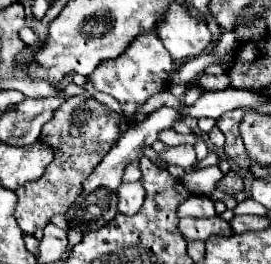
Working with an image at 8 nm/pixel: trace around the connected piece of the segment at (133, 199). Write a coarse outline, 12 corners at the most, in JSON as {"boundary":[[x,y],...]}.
{"boundary":[[142,181],[122,183],[118,213],[134,215],[144,203]]}

